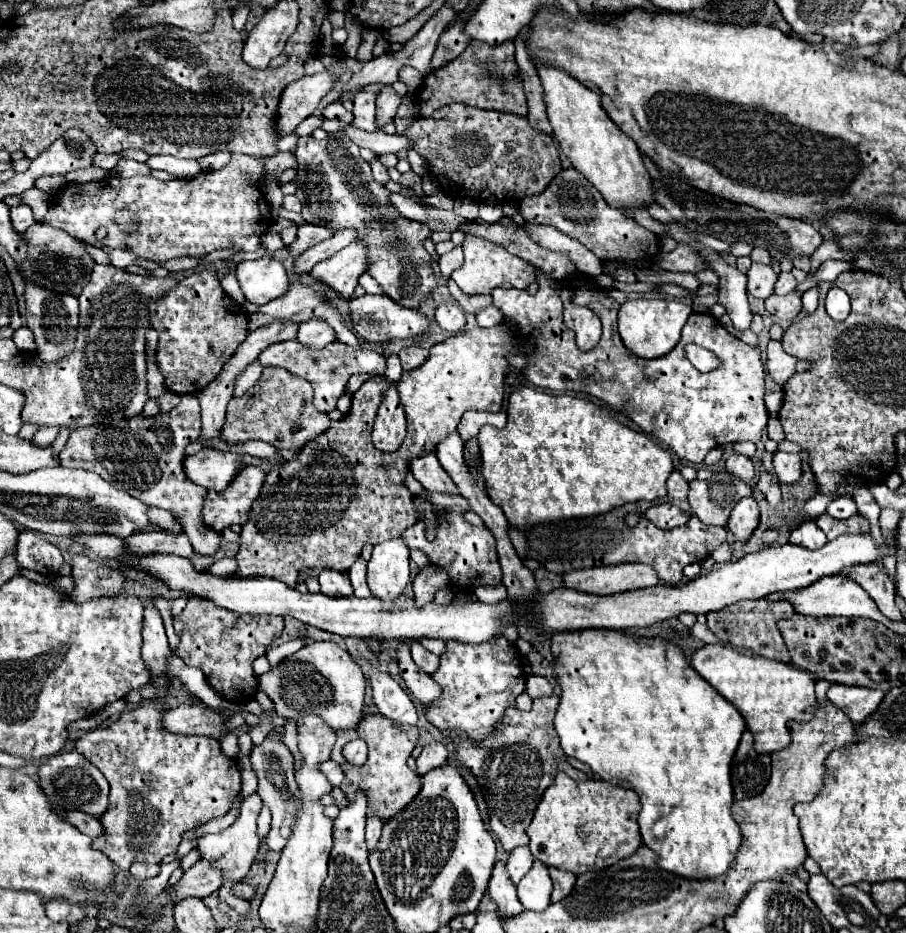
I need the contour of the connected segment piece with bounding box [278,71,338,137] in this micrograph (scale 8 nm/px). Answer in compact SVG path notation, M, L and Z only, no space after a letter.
M328 71L306 75L294 83L290 83L282 91L282 99L278 105L278 135L288 135L294 131L306 117L310 117L322 97L334 87L338 79L334 79Z

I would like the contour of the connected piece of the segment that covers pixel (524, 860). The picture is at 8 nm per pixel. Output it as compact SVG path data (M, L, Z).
M516 847L514 851L510 851L506 869L510 873L512 883L518 883L530 871L532 863L534 863L534 857L532 857L532 853L530 853L528 847Z

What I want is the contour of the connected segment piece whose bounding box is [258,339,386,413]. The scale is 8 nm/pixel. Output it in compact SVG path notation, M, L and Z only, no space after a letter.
M296 339L290 341L282 341L282 343L274 343L272 347L266 347L266 351L260 353L258 361L262 363L262 367L282 367L306 381L310 381L312 389L314 389L314 407L318 411L332 411L336 409L336 401L338 397L346 391L346 383L354 373L374 373L374 375L384 375L386 369L386 357L372 351L372 349L354 349L350 345L344 345L340 341L332 341L330 345L326 345L324 349L306 349L302 347Z

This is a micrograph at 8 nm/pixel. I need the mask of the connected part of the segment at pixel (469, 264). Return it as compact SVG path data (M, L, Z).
M466 235L462 249L464 249L464 265L452 273L452 279L456 281L456 285L460 287L462 293L468 293L468 295L492 293L502 283L510 283L516 289L526 289L530 283L536 281L538 271L530 263L514 257L506 249L502 249L502 247L498 247L486 239Z

